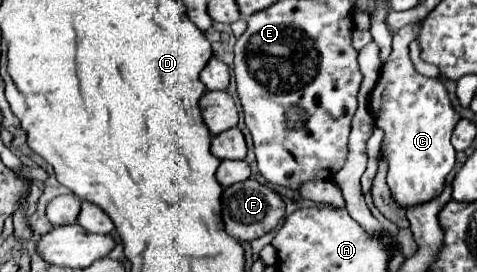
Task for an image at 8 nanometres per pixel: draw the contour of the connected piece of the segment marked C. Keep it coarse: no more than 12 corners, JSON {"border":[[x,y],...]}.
{"border":[[393,34],[369,96],[387,184],[409,208],[441,194],[459,114]]}

